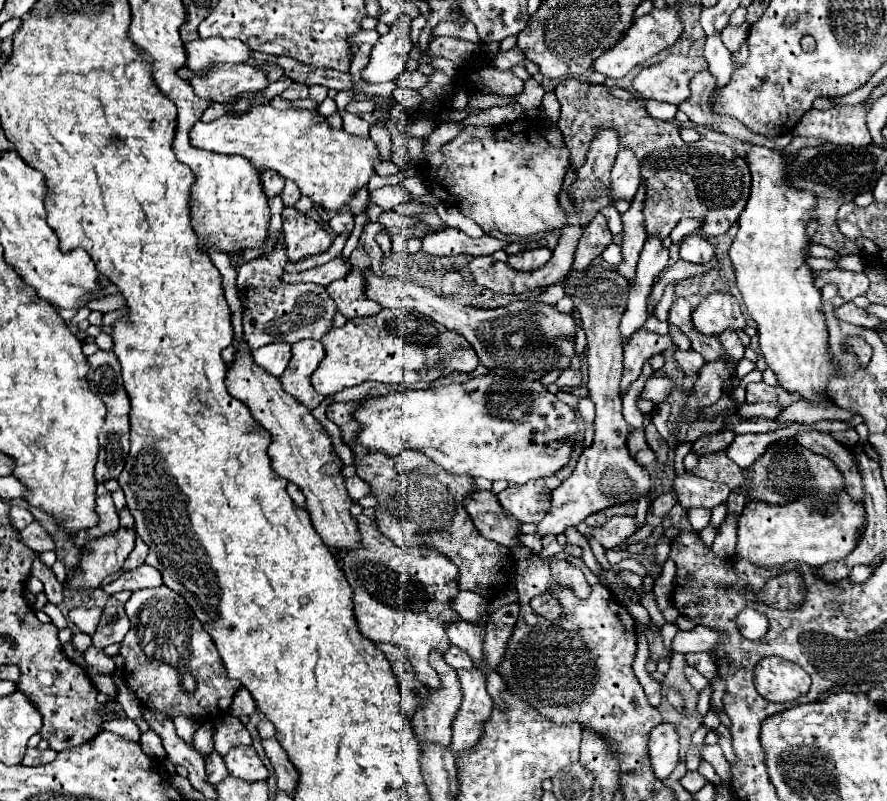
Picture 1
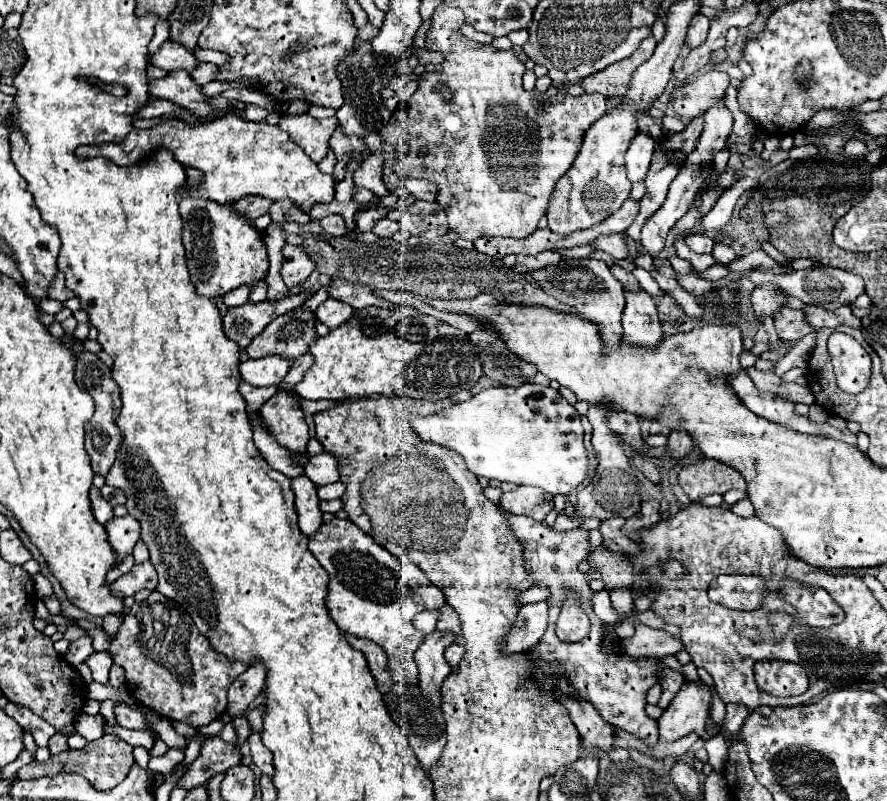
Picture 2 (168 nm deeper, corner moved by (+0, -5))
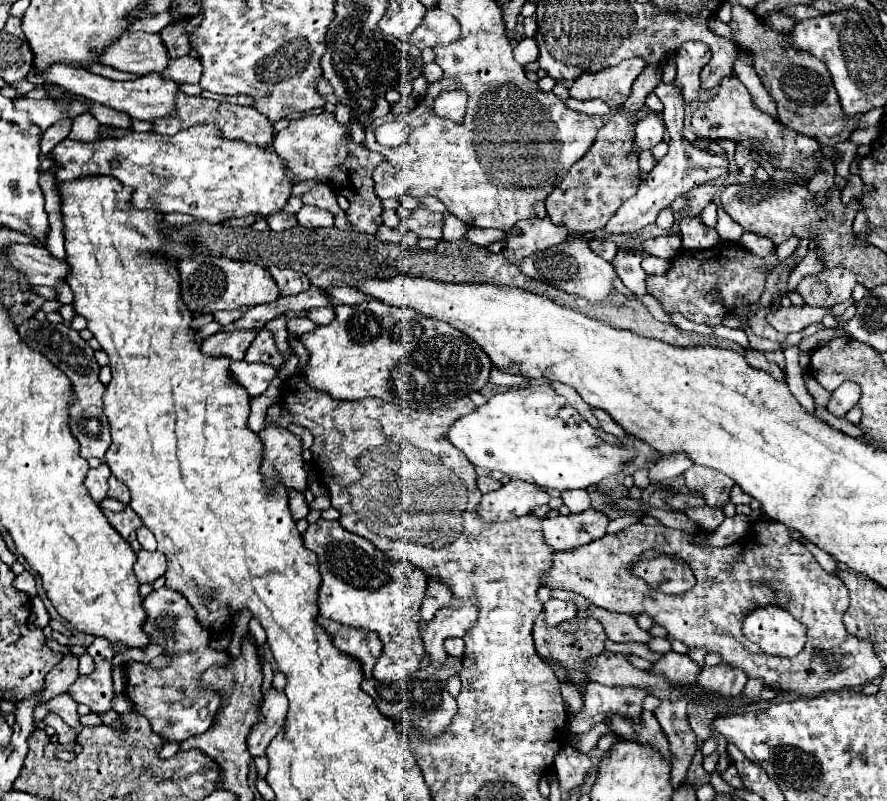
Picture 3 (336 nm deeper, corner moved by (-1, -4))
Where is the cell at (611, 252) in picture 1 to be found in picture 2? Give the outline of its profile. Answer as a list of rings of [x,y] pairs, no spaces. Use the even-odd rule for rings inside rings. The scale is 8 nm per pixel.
[[[637,267],[632,271],[632,273],[638,282],[640,282],[641,288],[648,292],[651,296],[662,294],[662,290],[660,289],[657,282],[653,279],[650,272],[646,271],[643,268]]]

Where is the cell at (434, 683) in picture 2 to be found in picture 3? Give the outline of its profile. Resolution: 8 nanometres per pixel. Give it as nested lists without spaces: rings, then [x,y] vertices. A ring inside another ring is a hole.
[[[453,597],[449,605],[441,607],[435,617],[421,627],[421,639],[425,651],[431,655],[431,665],[435,668],[443,666],[448,654],[444,649],[447,637],[461,637],[465,635],[477,621],[477,601],[471,599],[457,599]]]

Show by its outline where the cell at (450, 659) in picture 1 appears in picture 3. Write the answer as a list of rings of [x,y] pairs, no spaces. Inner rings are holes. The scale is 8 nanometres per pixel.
[[[453,637],[445,639],[445,651],[447,651],[449,655],[453,655],[453,657],[461,657],[461,655],[463,655],[463,649],[465,649],[463,639],[453,639]]]

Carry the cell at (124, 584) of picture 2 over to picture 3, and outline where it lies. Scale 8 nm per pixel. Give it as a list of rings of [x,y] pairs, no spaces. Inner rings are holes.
[[[137,551],[137,563],[135,563],[135,575],[141,583],[153,583],[165,573],[165,555],[159,551]]]

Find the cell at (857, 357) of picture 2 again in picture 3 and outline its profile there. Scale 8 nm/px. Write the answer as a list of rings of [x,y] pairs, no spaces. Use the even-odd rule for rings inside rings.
[[[845,381],[843,385],[839,386],[839,389],[835,389],[831,393],[831,399],[827,403],[827,409],[833,415],[837,415],[837,417],[845,417],[847,411],[853,405],[857,405],[859,397],[861,397],[861,387],[857,383],[853,383],[853,381]]]

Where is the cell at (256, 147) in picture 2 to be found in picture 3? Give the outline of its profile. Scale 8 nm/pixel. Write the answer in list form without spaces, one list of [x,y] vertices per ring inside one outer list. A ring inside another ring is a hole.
[[[211,125],[189,127],[179,131],[177,135],[157,135],[157,133],[127,133],[119,139],[101,139],[95,143],[81,143],[65,139],[61,141],[49,157],[57,165],[55,179],[59,183],[71,181],[77,177],[89,175],[109,175],[135,189],[135,197],[131,197],[133,209],[157,209],[159,213],[185,213],[197,221],[207,223],[223,223],[233,217],[245,215],[261,215],[269,217],[283,209],[291,195],[291,183],[285,177],[285,163],[271,149],[257,149],[257,145],[245,145],[243,141],[225,141],[217,129]]]

